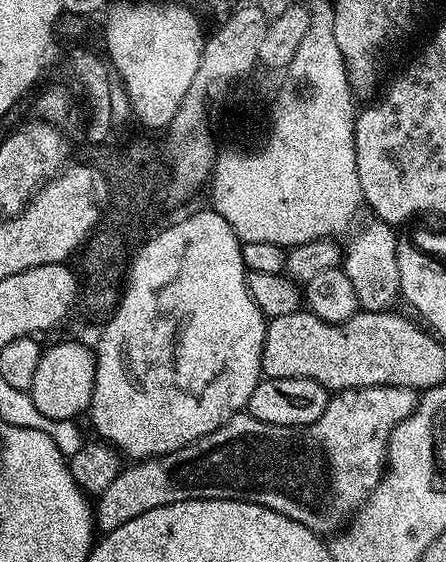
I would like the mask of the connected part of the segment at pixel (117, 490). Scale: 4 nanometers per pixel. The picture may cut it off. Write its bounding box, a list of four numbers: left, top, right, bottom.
[94,386,417,536]

